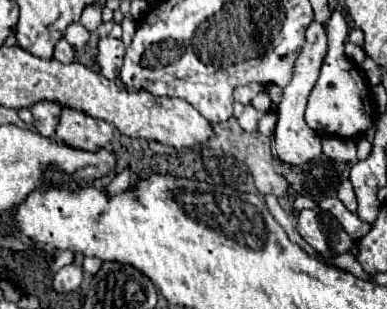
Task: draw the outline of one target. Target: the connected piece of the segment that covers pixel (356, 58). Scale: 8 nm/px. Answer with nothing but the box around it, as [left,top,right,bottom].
[345,42,367,66]

